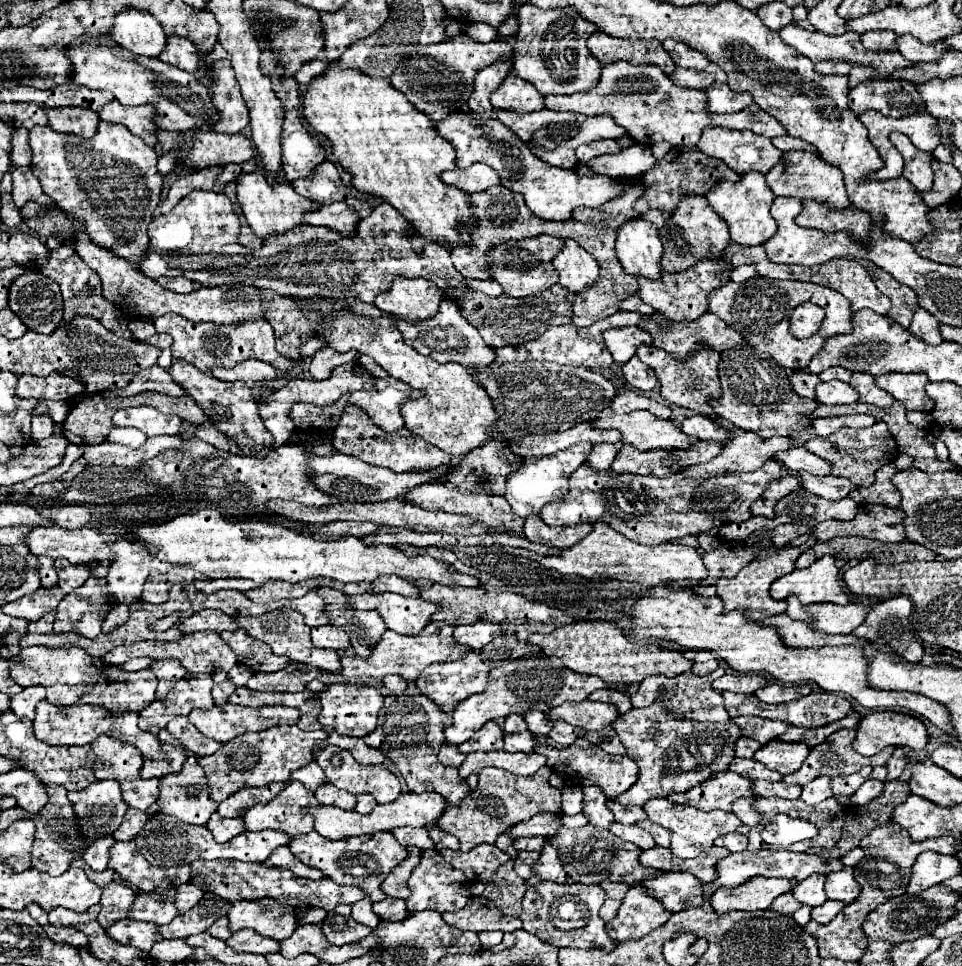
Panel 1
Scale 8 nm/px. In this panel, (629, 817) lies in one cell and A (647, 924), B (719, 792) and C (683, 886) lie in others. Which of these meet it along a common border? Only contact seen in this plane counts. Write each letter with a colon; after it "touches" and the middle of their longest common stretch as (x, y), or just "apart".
A: apart
B: apart
C: apart

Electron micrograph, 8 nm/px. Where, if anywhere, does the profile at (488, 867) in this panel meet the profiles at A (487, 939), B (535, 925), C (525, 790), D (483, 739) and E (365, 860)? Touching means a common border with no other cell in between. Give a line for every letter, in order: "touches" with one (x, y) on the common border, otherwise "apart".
A: apart
B: apart
C: touches (476, 845)
D: apart
E: apart

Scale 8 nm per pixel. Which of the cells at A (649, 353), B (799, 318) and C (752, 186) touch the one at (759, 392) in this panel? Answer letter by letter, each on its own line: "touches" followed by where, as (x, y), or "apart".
A: touches (719, 381)
B: apart
C: apart

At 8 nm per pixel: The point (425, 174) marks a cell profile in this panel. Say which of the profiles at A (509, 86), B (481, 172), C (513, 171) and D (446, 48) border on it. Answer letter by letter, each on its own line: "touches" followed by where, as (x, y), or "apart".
A: apart
B: touches (450, 183)
C: touches (446, 141)
D: touches (410, 101)

